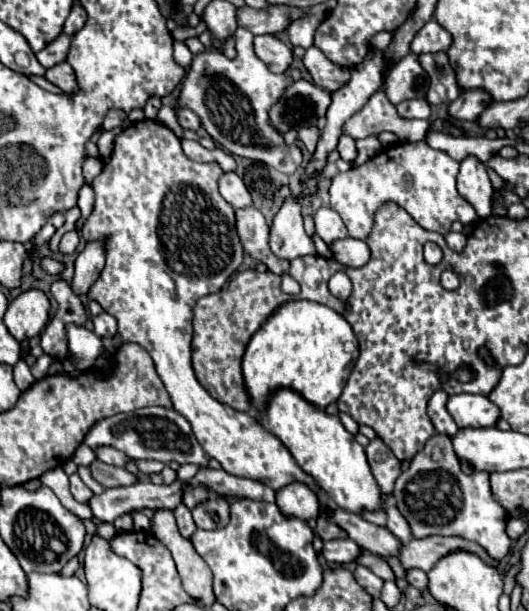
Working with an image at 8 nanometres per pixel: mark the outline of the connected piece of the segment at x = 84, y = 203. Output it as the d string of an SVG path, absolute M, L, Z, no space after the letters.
M83 185L81 193L79 193L79 209L81 209L81 217L79 217L77 223L75 223L75 229L77 229L77 231L81 231L85 219L89 219L91 211L93 211L93 199L95 199L93 189L91 189L89 185Z

